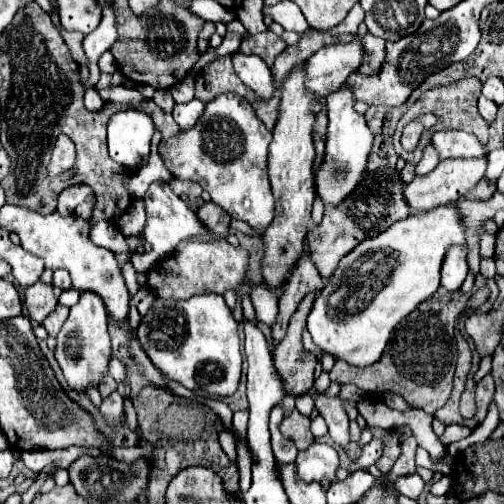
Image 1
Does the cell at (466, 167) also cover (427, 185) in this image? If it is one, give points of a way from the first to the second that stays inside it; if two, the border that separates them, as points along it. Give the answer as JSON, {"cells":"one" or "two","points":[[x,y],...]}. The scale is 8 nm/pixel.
{"cells":"one","points":[[460,170]]}

